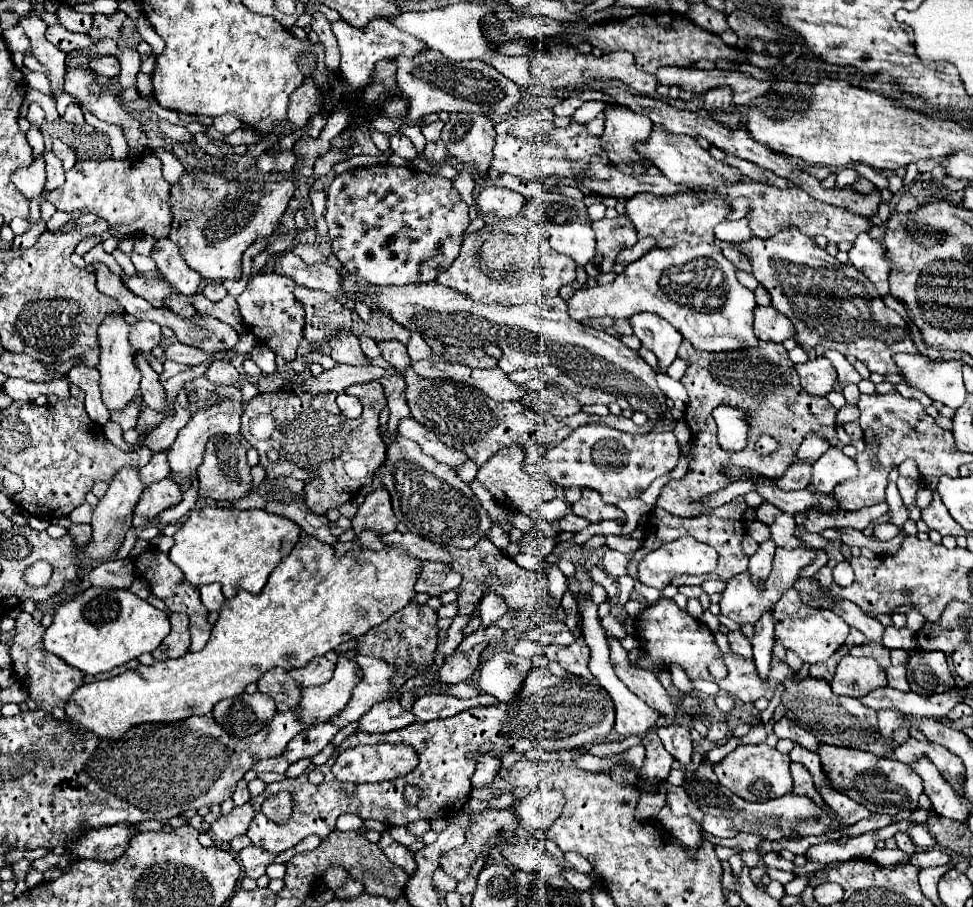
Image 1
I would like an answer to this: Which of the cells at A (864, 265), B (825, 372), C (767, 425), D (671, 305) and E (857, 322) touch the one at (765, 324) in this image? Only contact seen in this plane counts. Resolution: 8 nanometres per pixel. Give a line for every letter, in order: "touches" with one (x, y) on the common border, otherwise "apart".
A: apart
B: apart
C: touches (770, 341)
D: touches (752, 324)
E: touches (787, 318)

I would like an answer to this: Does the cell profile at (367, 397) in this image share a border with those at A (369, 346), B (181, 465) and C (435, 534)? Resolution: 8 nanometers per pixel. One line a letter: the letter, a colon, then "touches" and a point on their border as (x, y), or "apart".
A: apart
B: touches (240, 419)
C: touches (385, 457)

